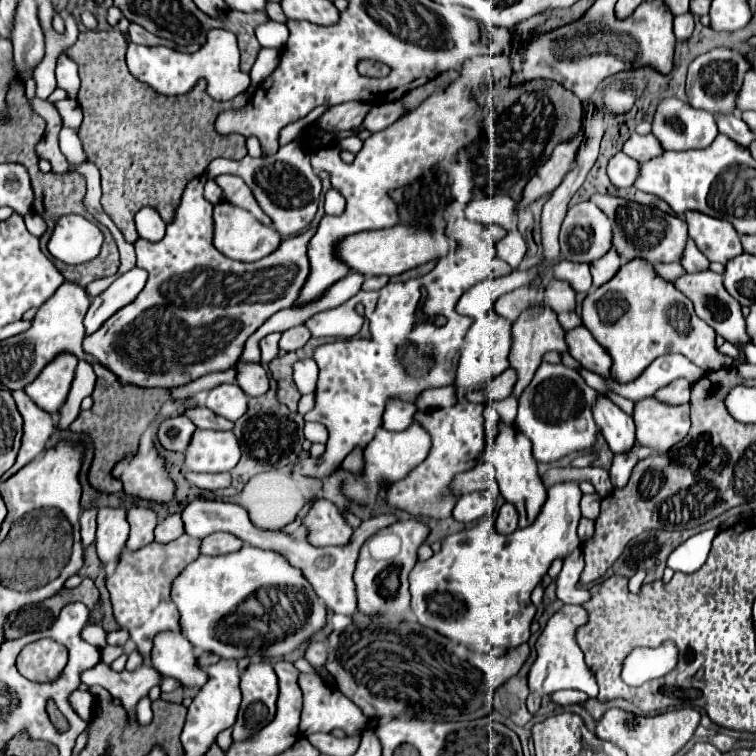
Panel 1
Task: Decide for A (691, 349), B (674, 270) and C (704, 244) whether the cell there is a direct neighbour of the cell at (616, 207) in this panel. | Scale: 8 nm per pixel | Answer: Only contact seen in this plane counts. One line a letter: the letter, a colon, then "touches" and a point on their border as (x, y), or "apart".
A: touches (639, 258)
B: touches (666, 262)
C: touches (686, 226)

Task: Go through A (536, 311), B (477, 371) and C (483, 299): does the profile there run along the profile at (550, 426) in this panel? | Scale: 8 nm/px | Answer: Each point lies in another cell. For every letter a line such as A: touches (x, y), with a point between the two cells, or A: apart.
A: touches (530, 380)
B: apart
C: apart

